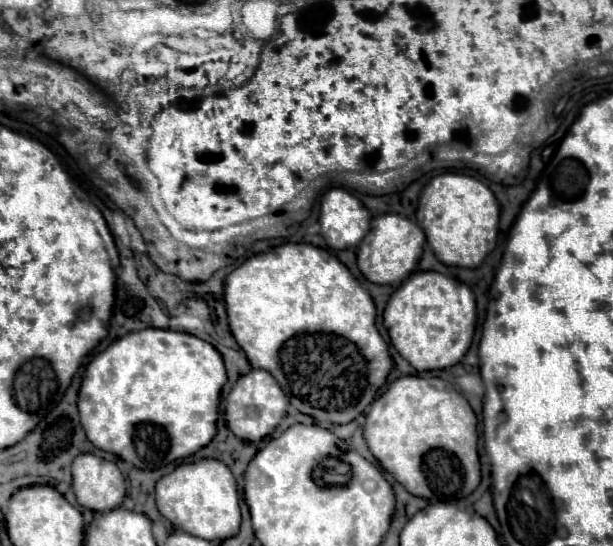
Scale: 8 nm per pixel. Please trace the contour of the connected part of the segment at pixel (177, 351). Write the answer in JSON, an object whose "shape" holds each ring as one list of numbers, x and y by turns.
{"shape":[[147,327,133,331,113,341,87,365,77,403,81,427,95,447,115,453,139,469,159,469,197,453,213,439,219,393,225,383,223,359,211,343,171,329]]}

